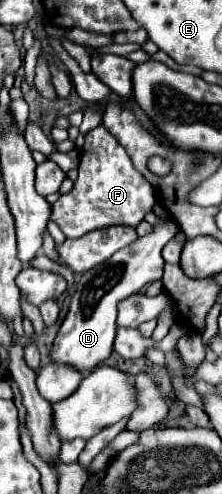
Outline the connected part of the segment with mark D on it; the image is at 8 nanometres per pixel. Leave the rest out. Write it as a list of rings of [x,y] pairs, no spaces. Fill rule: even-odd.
[[[167,219],[157,223],[151,233],[137,237],[131,245],[117,251],[109,261],[89,269],[81,275],[75,285],[75,293],[71,297],[71,305],[67,317],[63,319],[49,357],[53,363],[69,365],[81,373],[93,371],[99,363],[103,363],[113,351],[113,339],[117,329],[117,303],[133,293],[139,293],[145,285],[163,277],[163,245],[173,239],[179,231],[175,219]]]

